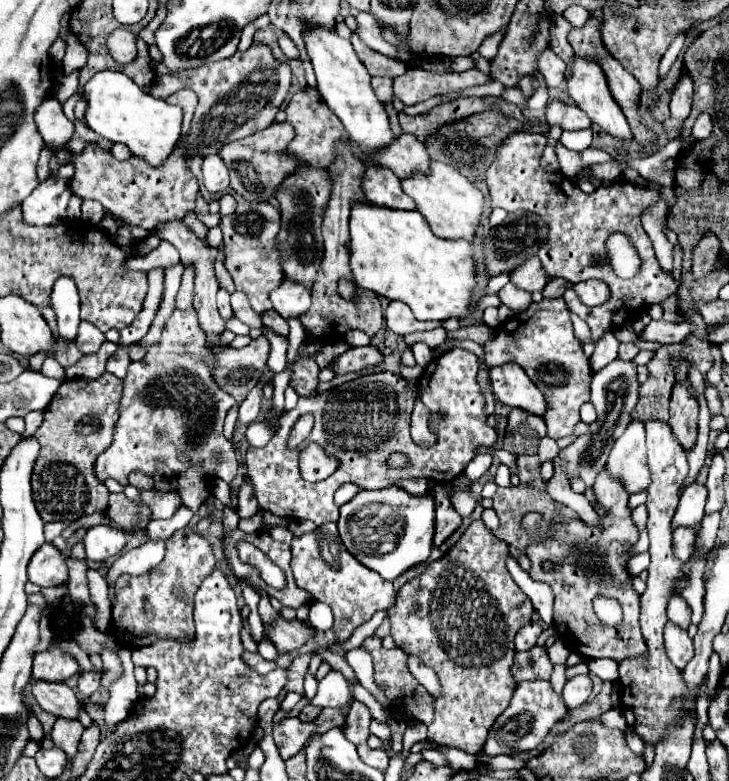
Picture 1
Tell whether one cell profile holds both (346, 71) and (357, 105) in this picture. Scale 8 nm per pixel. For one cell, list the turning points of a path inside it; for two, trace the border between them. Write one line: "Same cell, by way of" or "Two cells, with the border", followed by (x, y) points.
Same cell, by way of (349, 88)

